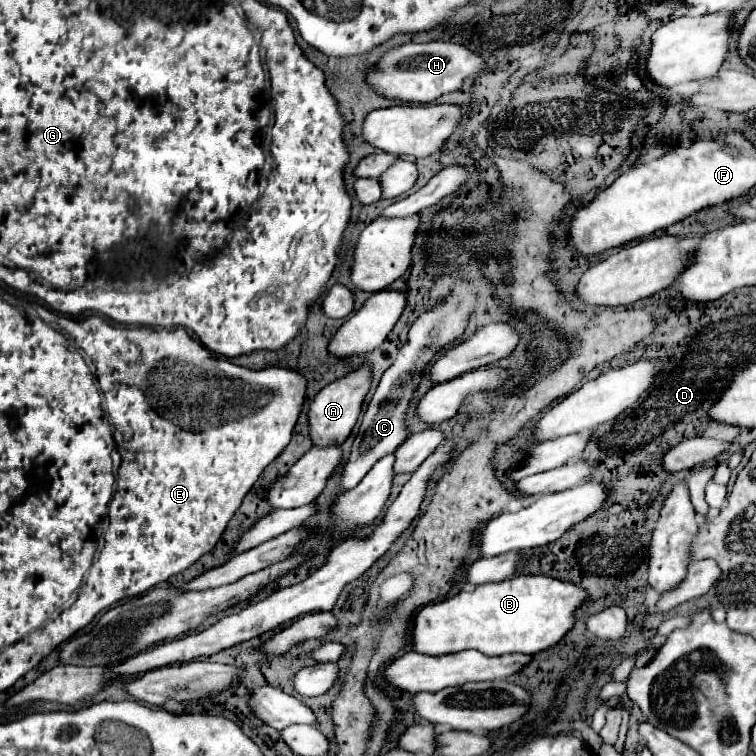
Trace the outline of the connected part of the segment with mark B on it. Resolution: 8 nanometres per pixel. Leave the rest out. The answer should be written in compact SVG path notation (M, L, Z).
M519 575L499 583L477 585L443 601L425 605L415 613L409 641L415 653L441 657L465 649L477 649L489 657L507 653L533 655L559 643L573 627L573 611L587 593L571 583L547 575Z

